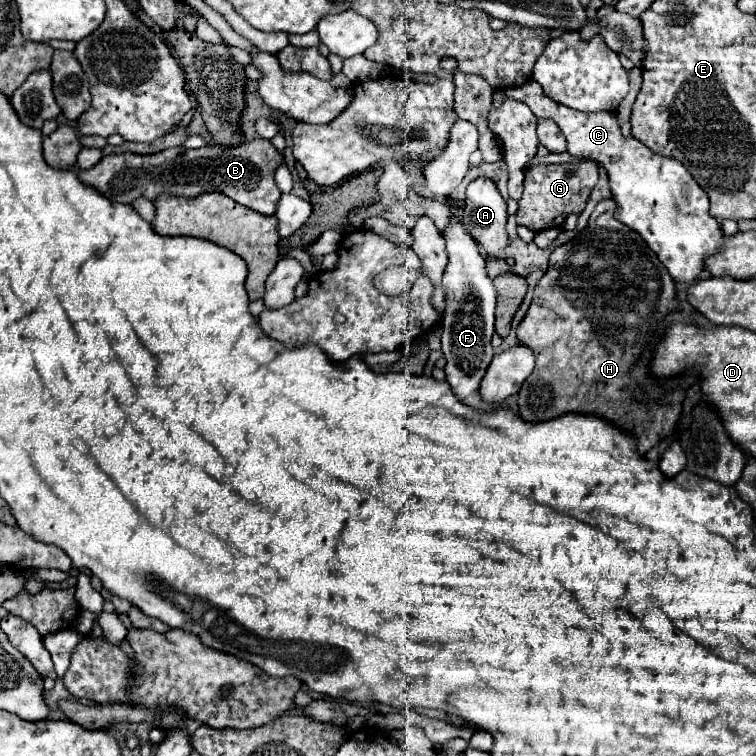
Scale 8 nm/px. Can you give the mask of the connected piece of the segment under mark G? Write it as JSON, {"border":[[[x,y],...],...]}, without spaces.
{"border":[[[569,162],[569,164],[537,164],[531,166],[525,172],[525,188],[523,196],[519,198],[519,210],[517,210],[517,224],[529,226],[533,232],[541,232],[547,228],[563,226],[569,214],[581,212],[585,208],[585,202],[597,184],[599,172],[597,164],[587,162]]]}

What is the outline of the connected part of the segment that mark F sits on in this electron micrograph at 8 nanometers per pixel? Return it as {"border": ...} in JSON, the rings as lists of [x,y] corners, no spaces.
{"border":[[[449,200],[447,208],[451,212],[449,224],[443,238],[447,240],[449,264],[443,274],[443,292],[445,292],[445,312],[443,312],[443,354],[447,360],[445,374],[453,392],[463,400],[475,390],[483,380],[483,374],[493,358],[491,336],[495,332],[495,284],[487,274],[485,258],[477,250],[477,242],[465,232],[457,212],[463,206],[457,200]]]}

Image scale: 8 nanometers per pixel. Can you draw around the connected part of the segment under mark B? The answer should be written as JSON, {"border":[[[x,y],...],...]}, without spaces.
{"border":[[[251,138],[239,146],[211,144],[197,150],[183,150],[177,146],[157,154],[107,154],[93,168],[79,170],[79,178],[109,200],[121,204],[131,204],[141,196],[147,200],[157,200],[161,194],[195,198],[203,192],[215,190],[255,212],[275,214],[281,196],[281,190],[275,184],[275,170],[281,162],[283,156],[269,140]]]}

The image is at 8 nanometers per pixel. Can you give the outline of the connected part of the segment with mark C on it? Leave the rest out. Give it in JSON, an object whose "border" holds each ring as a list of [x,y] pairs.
{"border":[[[527,80],[523,88],[505,88],[503,94],[525,102],[537,118],[553,120],[567,138],[567,152],[579,158],[591,158],[605,166],[609,188],[617,202],[617,220],[639,232],[647,246],[657,254],[675,282],[693,282],[705,270],[705,258],[723,248],[725,234],[717,218],[709,214],[709,198],[705,190],[675,158],[663,158],[637,138],[623,138],[613,112],[577,112],[563,104],[555,104],[543,94],[535,80]]]}

